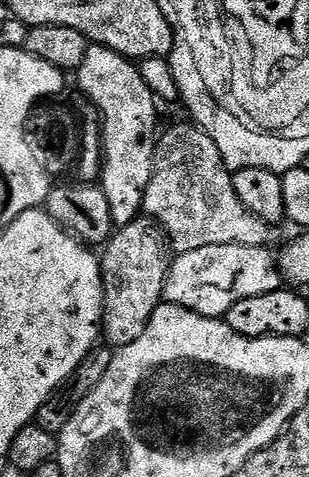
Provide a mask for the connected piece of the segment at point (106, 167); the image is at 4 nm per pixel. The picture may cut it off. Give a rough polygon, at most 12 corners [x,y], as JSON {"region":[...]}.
{"region":[[90,45],[75,78],[101,123],[99,186],[142,214],[159,100],[140,66]]}

